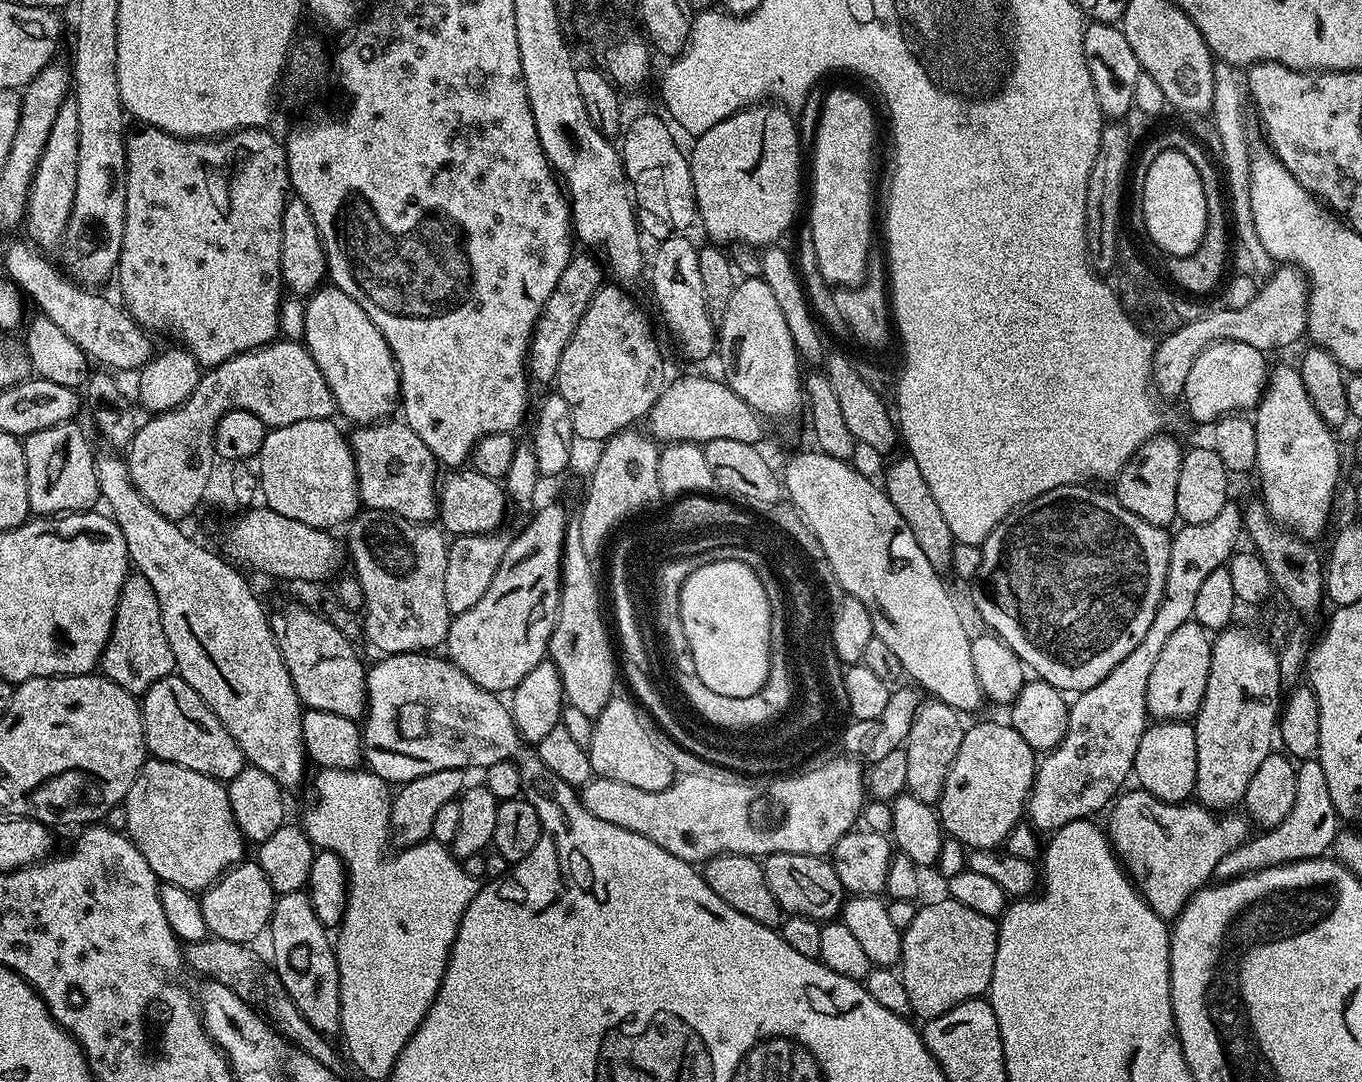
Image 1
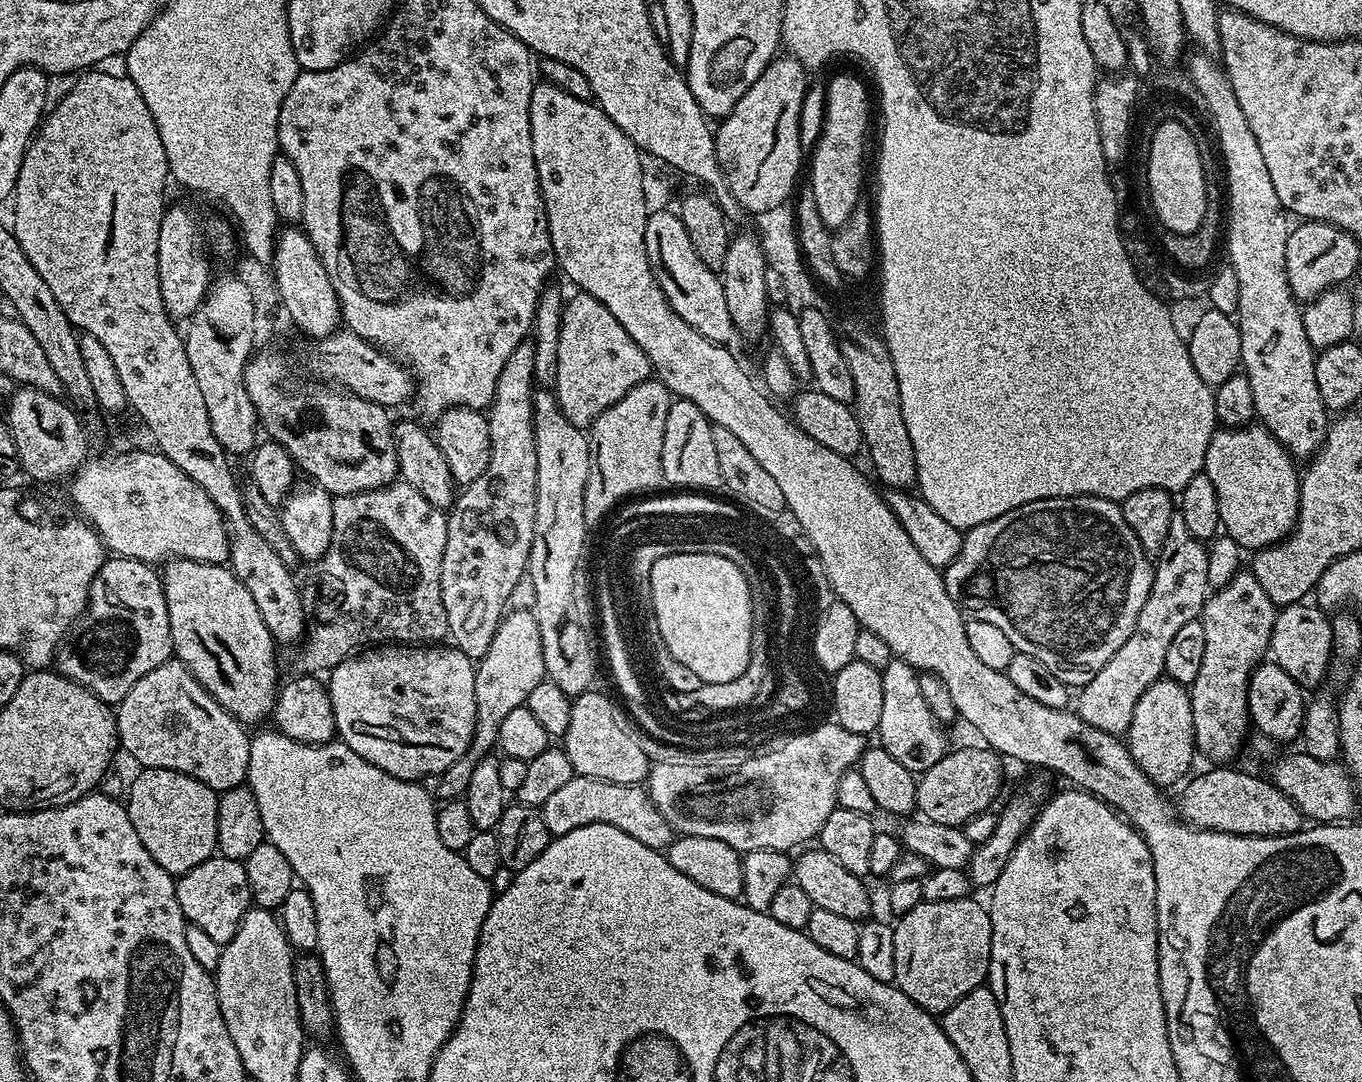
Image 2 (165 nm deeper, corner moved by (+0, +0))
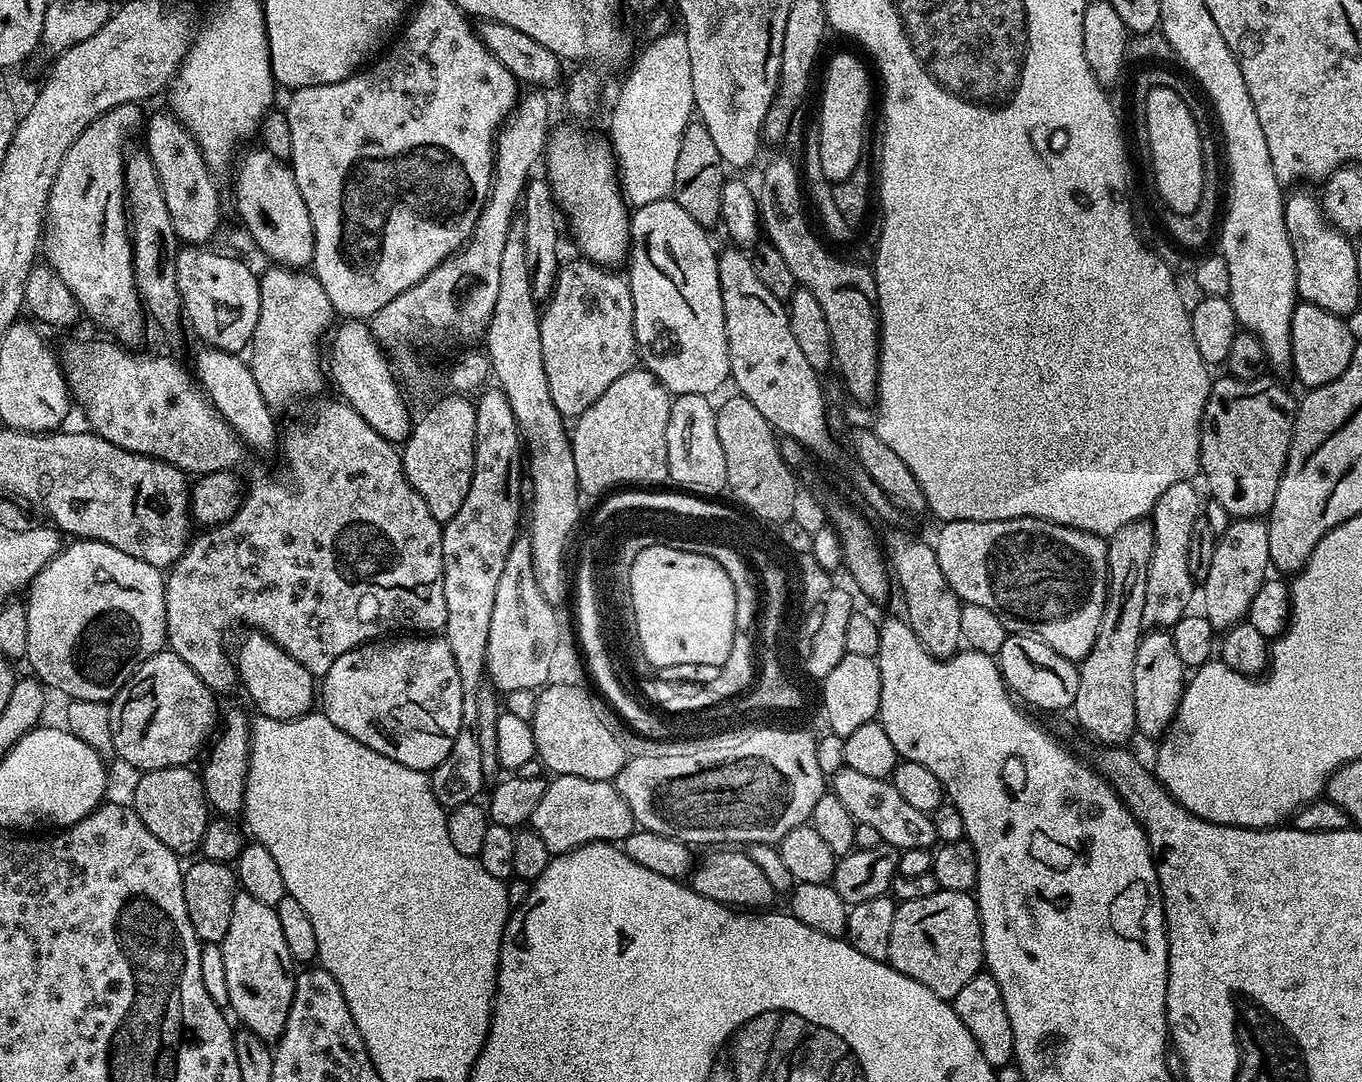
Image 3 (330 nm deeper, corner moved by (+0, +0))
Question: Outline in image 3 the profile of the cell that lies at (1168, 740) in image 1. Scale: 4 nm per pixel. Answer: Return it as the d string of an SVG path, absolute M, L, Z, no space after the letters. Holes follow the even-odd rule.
M1145 631L1134 654L1134 710L1136 730L1141 737L1159 738L1168 731L1180 705L1185 683L1186 669L1182 658L1178 658L1178 650L1174 650L1171 631Z

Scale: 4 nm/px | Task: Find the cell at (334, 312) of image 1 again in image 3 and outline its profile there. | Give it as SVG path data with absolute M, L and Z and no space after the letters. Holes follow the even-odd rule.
M256 146L253 152L248 152L244 157L243 156L244 153L239 157L238 163L234 168L234 173L236 172L236 212L240 215L241 222L244 223L241 224L243 231L248 233L253 245L255 245L257 249L260 247L261 250L272 259L269 261L286 268L294 268L297 270L307 269L314 258L314 222L310 222L310 210L306 210L306 201L302 199L302 190L298 190L291 167L289 167L285 161L274 158L274 154L267 152L263 146Z

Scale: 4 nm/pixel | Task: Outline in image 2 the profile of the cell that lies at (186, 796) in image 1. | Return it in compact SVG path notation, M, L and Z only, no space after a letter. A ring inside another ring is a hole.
M142 768L138 778L126 788L126 807L130 814L130 822L134 822L134 830L142 846L162 870L166 870L174 878L184 876L194 866L206 862L216 852L216 839L218 838L218 796L212 789L202 782L190 778L174 770L161 768Z

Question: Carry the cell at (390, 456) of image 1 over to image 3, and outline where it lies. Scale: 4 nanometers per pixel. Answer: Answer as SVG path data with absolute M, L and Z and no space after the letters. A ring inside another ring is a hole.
M268 267L272 268L264 273L261 271L258 276L260 313L250 345L250 367L254 382L258 382L258 390L262 390L262 398L266 398L269 408L279 410L291 398L292 392L316 392L324 380L326 384L322 348L320 352L316 343L323 338L324 331L326 336L333 327L334 313L330 298L326 298L326 290L322 290L322 282L318 282L311 271Z

